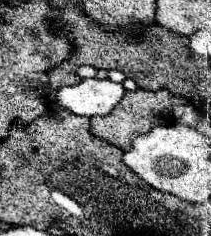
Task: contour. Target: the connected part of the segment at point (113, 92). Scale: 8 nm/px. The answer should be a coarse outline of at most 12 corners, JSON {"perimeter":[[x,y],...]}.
{"perimeter":[[82,79],[58,91],[74,115],[108,115],[126,89]]}

